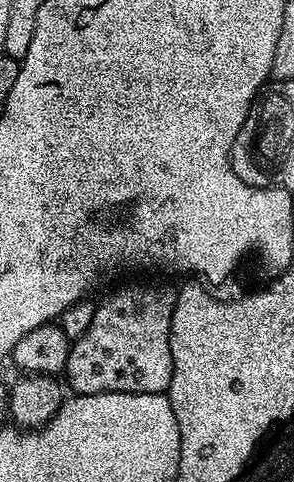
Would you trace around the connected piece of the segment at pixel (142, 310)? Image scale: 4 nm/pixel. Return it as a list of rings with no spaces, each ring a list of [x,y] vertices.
[[[122,287],[119,289],[115,295],[110,295],[107,297],[103,303],[99,302],[96,306],[96,317],[92,317],[92,325],[88,325],[88,333],[81,335],[79,339],[73,340],[70,344],[70,352],[68,353],[68,361],[66,362],[66,369],[64,372],[65,382],[68,384],[70,382],[71,392],[74,395],[99,395],[100,393],[136,393],[137,395],[160,395],[170,390],[170,382],[172,381],[172,345],[170,344],[170,330],[172,329],[172,313],[176,309],[176,301],[178,296],[176,294],[175,288],[170,287]]]

